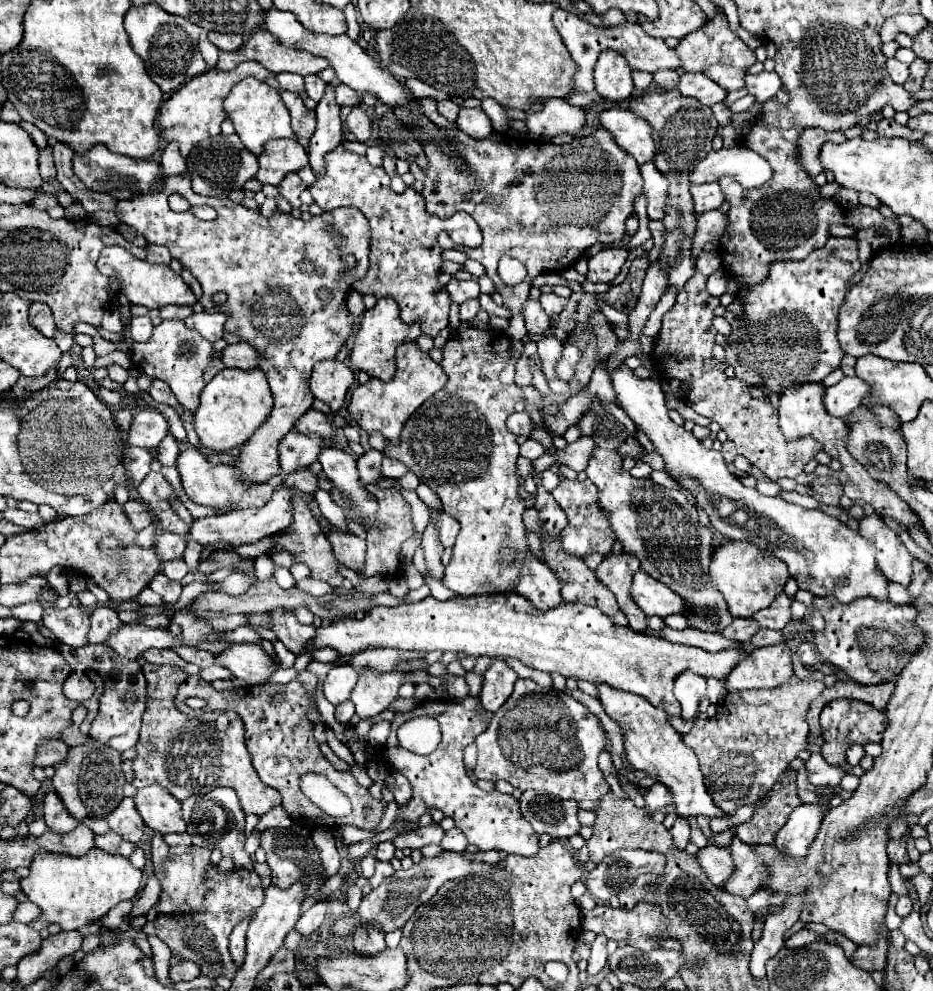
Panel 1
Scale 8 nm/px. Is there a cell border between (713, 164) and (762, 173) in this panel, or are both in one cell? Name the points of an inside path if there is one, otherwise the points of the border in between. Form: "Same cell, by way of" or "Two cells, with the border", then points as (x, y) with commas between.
Same cell, by way of (738, 166)

